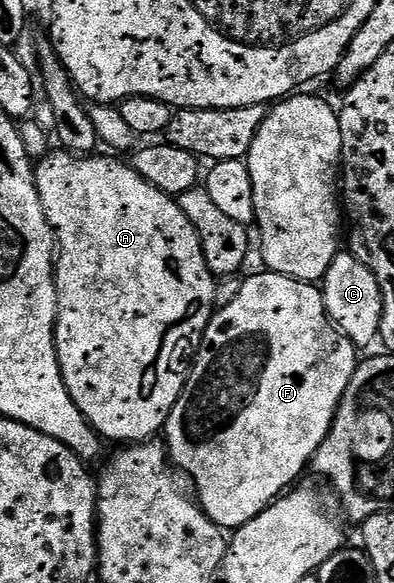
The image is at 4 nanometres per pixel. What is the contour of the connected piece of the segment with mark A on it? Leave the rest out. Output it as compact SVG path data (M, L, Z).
M51 152L37 163L34 179L38 185L44 216L54 229L56 239L58 319L54 325L54 343L62 379L68 388L68 396L72 396L76 408L80 408L80 412L103 439L110 441L111 438L112 441L118 442L114 444L145 442L163 433L170 409L176 404L176 400L182 395L182 389L186 386L186 376L190 373L194 359L198 357L198 349L202 347L202 337L216 309L214 301L216 279L204 260L204 252L196 228L188 220L188 216L184 216L184 212L171 195L160 192L160 188L148 184L144 176L135 172L133 165L126 163L125 166L114 158L59 153Z

